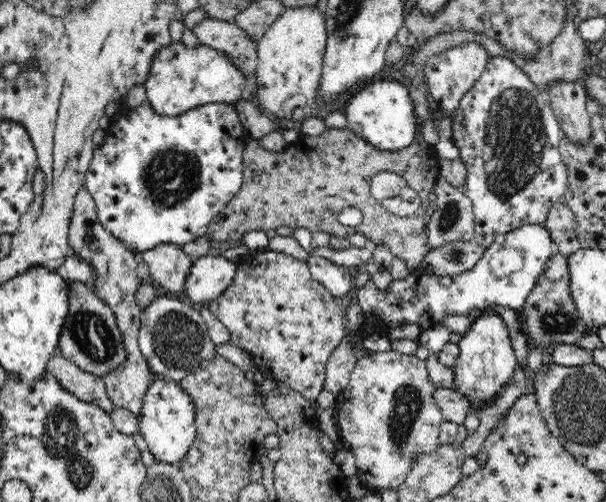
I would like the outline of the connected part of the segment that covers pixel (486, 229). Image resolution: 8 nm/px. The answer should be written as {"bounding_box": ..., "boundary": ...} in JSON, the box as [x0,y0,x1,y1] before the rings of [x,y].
{"bounding_box":[450,57,568,250],"boundary":[[[491,57],[483,74],[459,100],[459,106],[450,119],[453,128],[451,139],[468,173],[460,192],[473,204],[474,243],[485,250],[491,247],[497,236],[505,236],[527,224],[545,226],[551,206],[562,202],[567,192],[568,171],[559,150],[563,137],[559,121],[547,96],[526,71],[507,57]]]}

